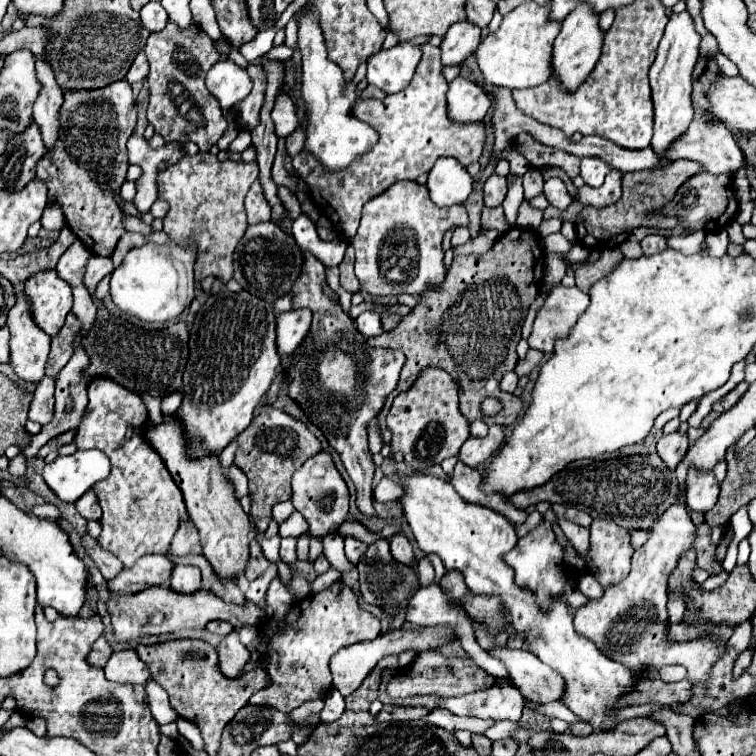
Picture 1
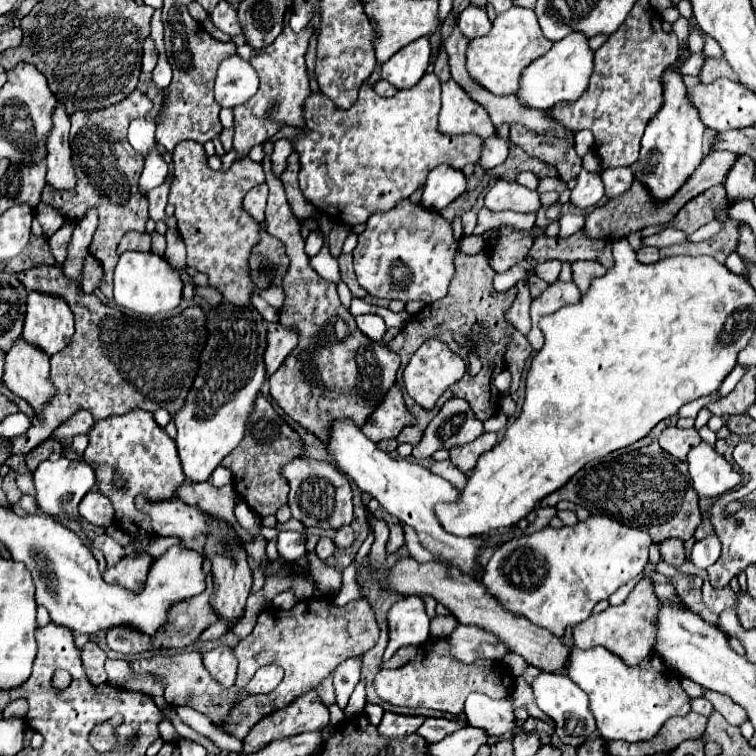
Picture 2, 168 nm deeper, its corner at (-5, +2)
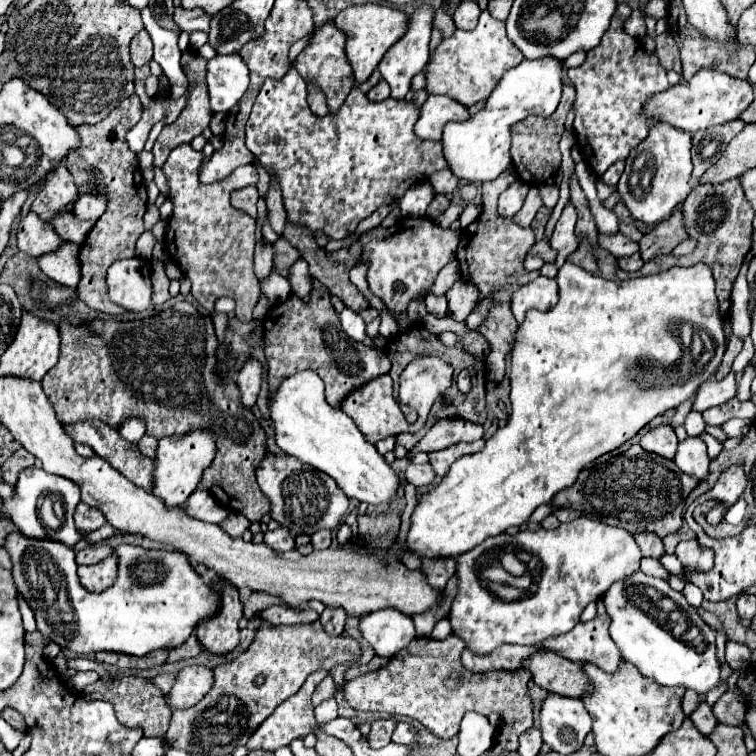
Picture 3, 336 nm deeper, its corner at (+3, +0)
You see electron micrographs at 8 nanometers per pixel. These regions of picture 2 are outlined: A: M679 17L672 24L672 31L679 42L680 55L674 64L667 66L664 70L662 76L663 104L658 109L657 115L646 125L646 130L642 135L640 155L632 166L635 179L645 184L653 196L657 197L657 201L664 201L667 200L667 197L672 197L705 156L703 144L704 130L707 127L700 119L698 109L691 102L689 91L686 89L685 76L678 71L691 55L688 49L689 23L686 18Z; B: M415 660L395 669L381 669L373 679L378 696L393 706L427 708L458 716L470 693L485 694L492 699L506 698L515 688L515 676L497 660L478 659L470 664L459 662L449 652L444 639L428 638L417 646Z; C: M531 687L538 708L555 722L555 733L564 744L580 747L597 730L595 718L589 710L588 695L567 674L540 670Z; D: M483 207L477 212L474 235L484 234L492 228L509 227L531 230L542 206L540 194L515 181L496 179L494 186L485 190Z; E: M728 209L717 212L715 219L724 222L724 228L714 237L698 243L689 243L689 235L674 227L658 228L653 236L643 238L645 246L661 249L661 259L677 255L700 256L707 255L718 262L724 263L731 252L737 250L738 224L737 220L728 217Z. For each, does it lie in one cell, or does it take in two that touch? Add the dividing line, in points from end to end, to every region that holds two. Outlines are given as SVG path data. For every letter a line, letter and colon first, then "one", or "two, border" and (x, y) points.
A: one
B: one
C: one
D: two, border (484, 207), (496, 211), (512, 210), (519, 213), (529, 212), (535, 215)
E: two, border (688, 243), (673, 244), (661, 249)

